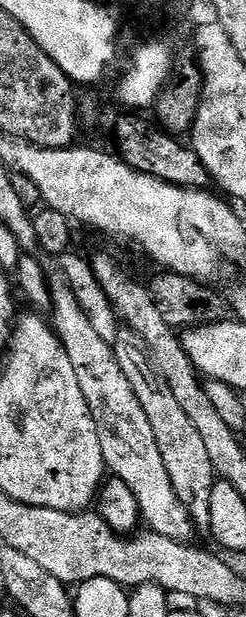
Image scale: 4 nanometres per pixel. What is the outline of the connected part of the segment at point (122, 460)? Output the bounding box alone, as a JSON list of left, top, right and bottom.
[48,269,195,544]

